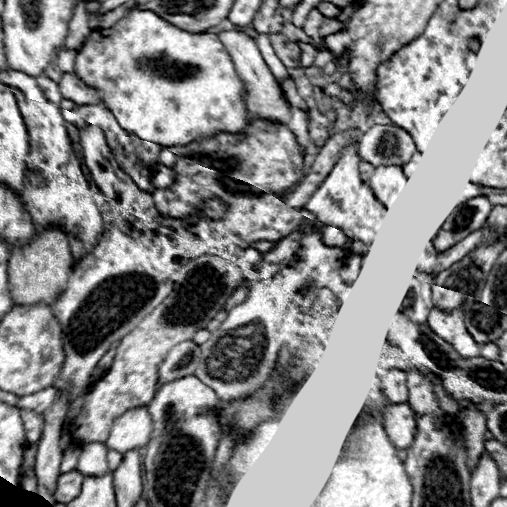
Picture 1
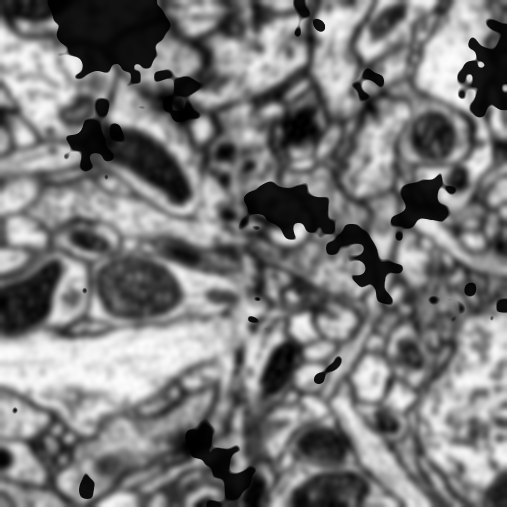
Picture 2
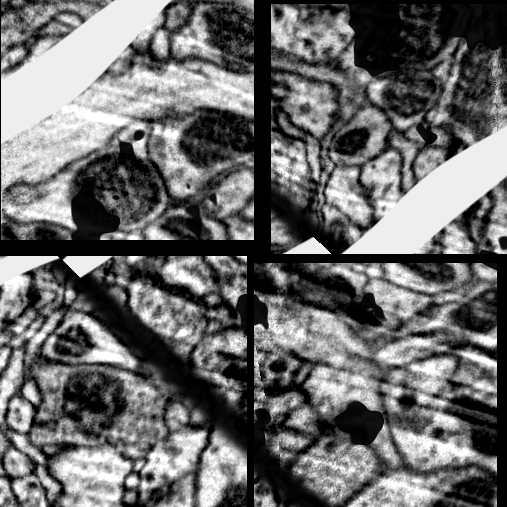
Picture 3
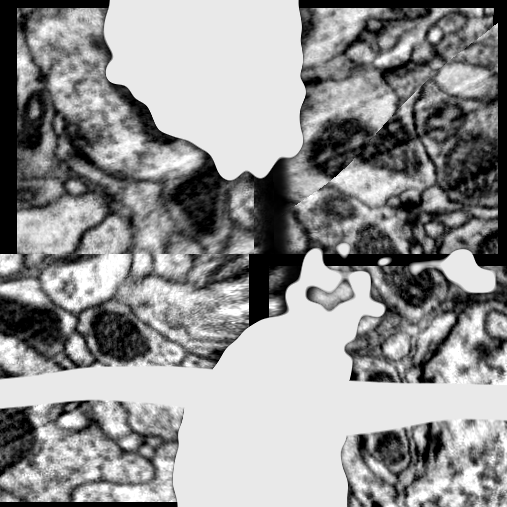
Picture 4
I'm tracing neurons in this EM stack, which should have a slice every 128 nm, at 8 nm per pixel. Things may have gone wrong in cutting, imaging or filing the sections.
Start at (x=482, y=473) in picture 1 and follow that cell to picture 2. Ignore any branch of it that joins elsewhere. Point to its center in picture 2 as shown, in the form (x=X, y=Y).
(x=121, y=501)

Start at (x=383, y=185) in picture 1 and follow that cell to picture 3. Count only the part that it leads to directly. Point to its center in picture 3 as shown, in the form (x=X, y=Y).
(x=380, y=174)

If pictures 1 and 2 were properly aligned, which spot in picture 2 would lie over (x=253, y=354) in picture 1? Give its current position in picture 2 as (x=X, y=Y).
(x=153, y=300)

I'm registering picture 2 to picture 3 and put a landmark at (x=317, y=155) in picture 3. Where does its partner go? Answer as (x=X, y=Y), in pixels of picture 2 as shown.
(x=413, y=423)

